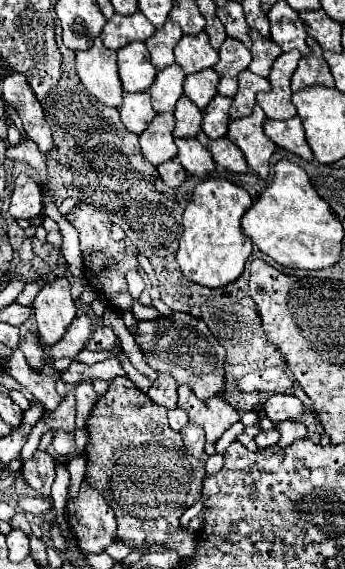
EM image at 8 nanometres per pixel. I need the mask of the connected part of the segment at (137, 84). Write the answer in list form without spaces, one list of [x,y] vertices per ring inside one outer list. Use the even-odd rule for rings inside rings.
[[[141,41],[129,43],[117,51],[117,69],[123,91],[127,93],[147,91],[157,73],[149,61],[147,47]]]

